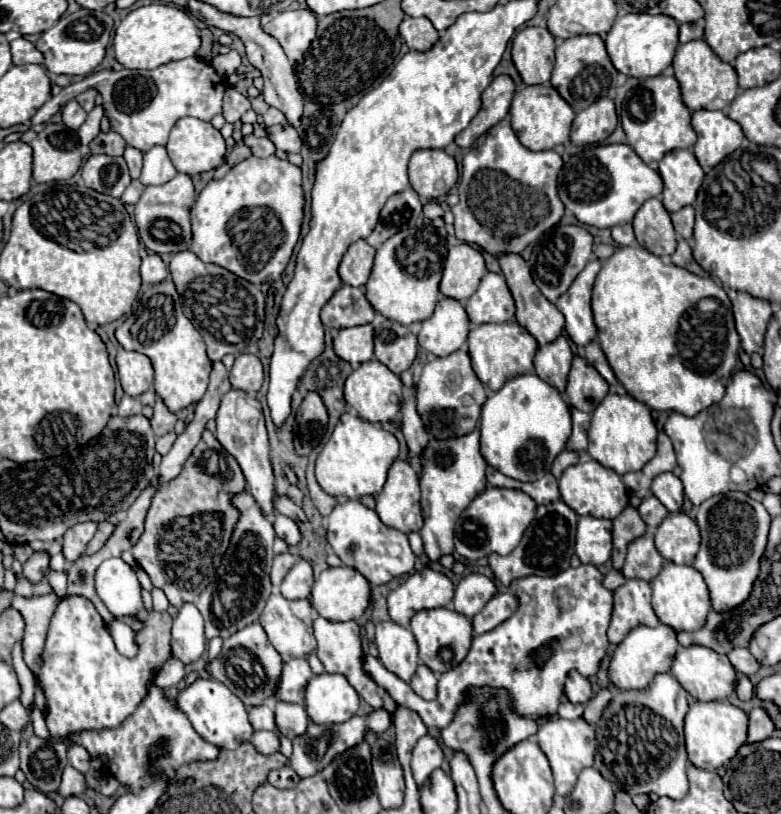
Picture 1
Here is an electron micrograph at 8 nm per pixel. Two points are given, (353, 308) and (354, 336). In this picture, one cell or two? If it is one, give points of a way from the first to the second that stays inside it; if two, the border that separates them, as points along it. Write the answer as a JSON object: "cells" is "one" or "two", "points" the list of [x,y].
{"cells":"two","points":[[336,332],[344,328],[356,327],[359,325],[367,325],[367,323],[374,323]]}

